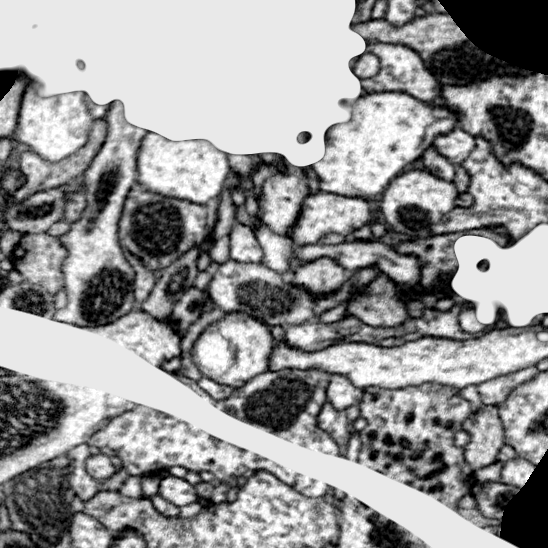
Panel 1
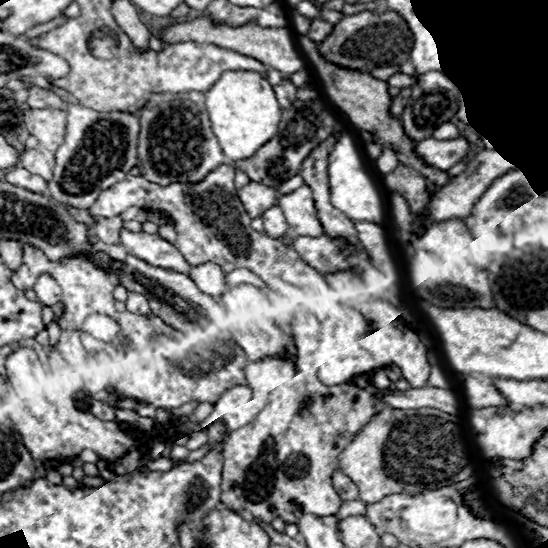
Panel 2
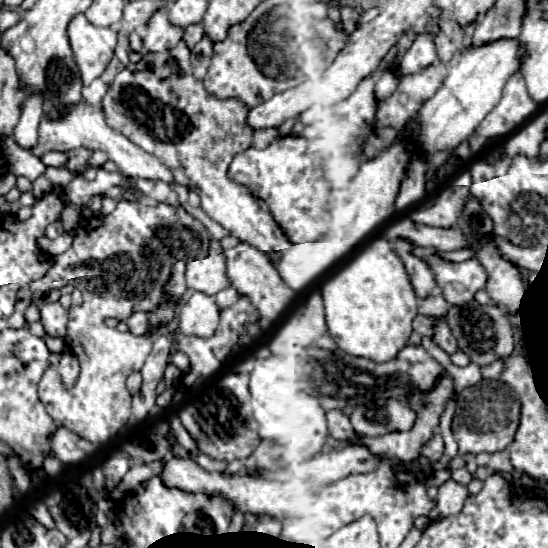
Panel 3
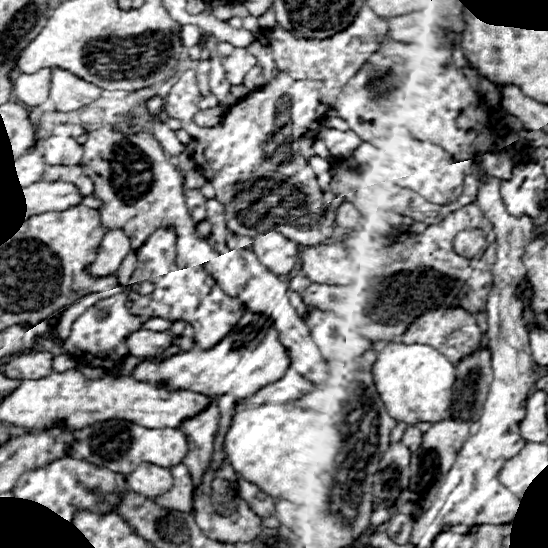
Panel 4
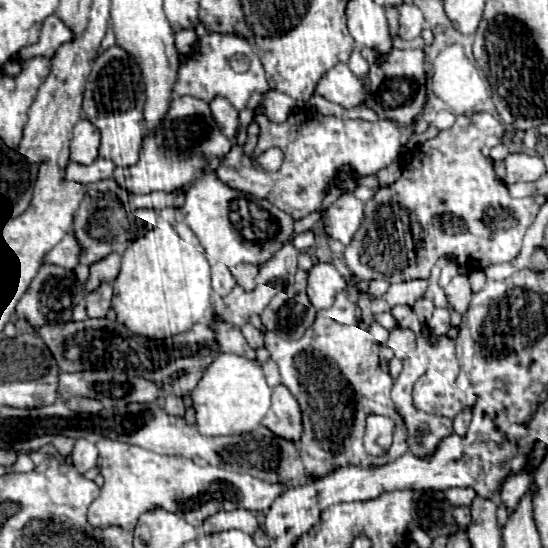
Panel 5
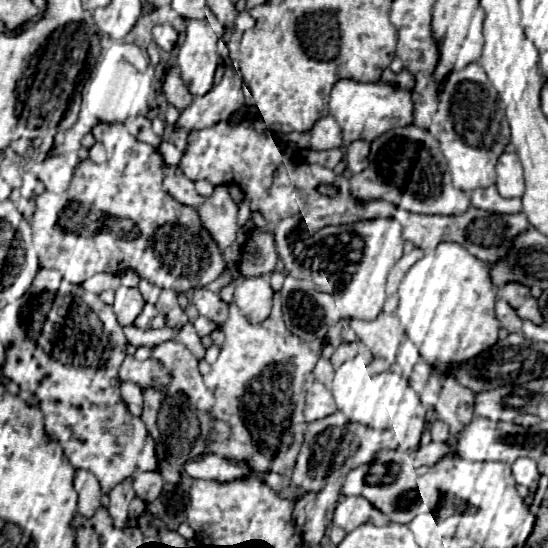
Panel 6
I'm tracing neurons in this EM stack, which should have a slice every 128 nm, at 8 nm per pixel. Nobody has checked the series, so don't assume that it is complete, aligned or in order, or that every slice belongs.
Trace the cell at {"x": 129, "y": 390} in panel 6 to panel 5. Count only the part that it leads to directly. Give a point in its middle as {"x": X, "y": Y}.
{"x": 461, "y": 422}

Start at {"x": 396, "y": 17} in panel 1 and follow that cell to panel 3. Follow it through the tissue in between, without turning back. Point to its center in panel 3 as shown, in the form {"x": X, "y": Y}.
{"x": 457, "y": 280}

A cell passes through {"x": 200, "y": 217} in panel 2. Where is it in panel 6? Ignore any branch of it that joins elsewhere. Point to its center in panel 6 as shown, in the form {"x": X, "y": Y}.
{"x": 259, "y": 383}

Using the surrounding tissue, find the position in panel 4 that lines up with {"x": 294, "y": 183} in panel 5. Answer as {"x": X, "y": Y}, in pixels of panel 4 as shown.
{"x": 230, "y": 282}

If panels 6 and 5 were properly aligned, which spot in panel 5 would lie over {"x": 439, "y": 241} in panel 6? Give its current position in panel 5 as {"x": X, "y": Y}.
{"x": 152, "y": 212}

